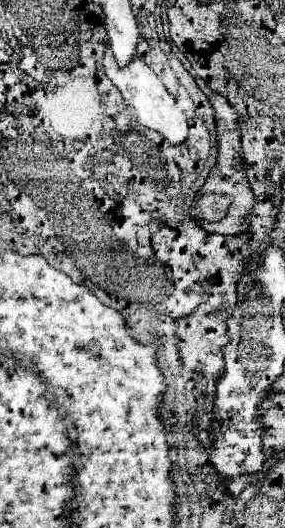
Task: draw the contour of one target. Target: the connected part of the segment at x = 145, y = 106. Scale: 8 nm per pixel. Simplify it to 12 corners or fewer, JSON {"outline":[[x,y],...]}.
{"outline":[[106,41],[104,71],[138,123],[170,143],[188,135],[186,115],[158,75],[134,55],[126,69]]}

